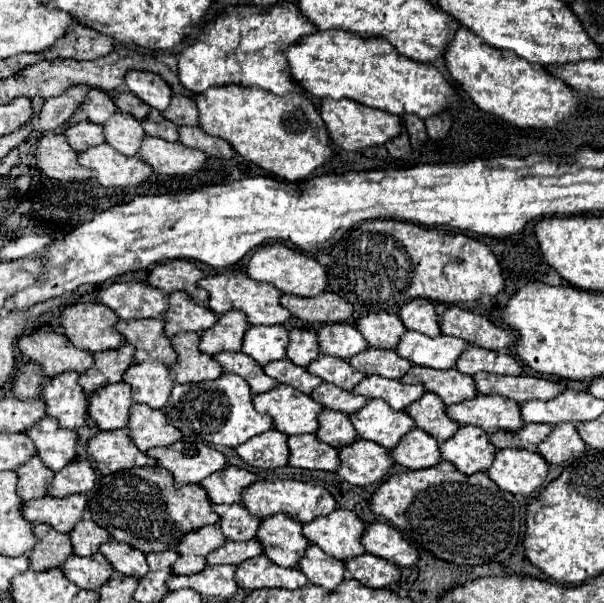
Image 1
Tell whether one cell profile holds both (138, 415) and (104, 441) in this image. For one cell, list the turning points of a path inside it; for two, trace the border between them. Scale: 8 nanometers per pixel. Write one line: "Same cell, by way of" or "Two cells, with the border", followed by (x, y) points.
Two cells, with the border (126, 428), (126, 431), (128, 431), (130, 443), (133, 443), (134, 447), (137, 447), (139, 450), (141, 450), (141, 452), (146, 453)

